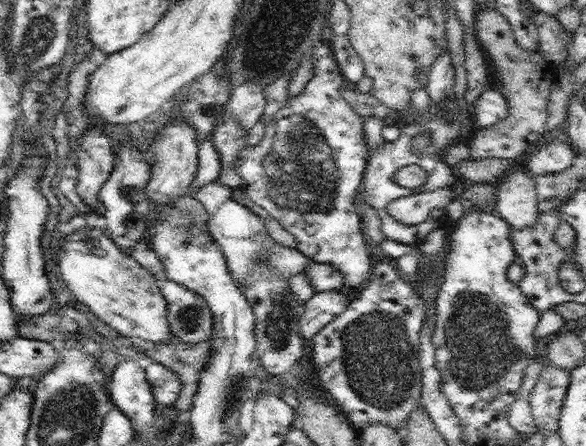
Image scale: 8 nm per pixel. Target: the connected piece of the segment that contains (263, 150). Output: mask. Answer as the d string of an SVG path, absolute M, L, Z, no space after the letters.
M320 45L312 51L314 75L300 94L290 96L274 119L266 125L262 140L255 146L246 146L236 160L236 171L242 177L241 189L250 200L266 209L293 234L299 252L316 263L330 264L344 276L344 288L360 288L368 282L373 270L365 236L360 227L358 201L364 180L364 169L369 152L364 139L363 122L348 101L342 97L342 88L348 80L342 74L331 48Z

